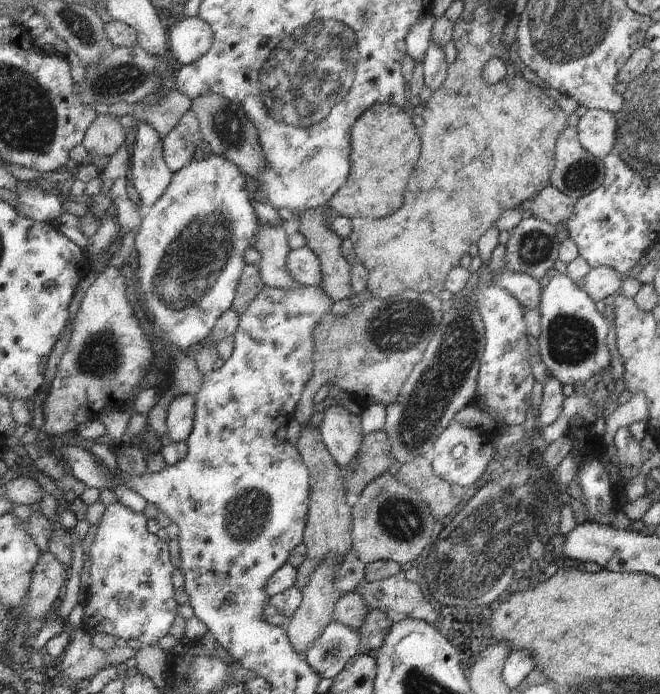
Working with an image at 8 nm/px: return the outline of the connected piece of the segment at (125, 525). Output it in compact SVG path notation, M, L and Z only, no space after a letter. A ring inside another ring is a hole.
M115 501L105 507L98 531L88 550L90 566L89 601L83 608L83 625L94 635L108 634L116 638L139 640L144 645L157 645L169 635L177 618L178 606L173 588L175 566L169 556L169 544L149 532L149 518Z

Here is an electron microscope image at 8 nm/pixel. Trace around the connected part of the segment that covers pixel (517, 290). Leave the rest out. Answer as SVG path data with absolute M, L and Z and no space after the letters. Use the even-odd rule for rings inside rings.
M498 244L492 251L488 264L493 272L493 281L508 290L525 309L537 310L541 306L543 287L528 274L513 274L507 270L507 248Z

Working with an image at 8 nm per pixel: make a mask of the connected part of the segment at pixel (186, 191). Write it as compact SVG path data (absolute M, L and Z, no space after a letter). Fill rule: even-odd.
M209 156L193 159L175 173L172 185L161 200L144 212L143 224L135 243L138 252L138 289L142 306L150 315L153 332L163 344L186 351L203 342L215 328L217 320L233 306L237 286L245 268L245 250L253 247L261 223L249 200L245 174L227 157Z

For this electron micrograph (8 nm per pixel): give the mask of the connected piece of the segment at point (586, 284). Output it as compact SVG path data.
M605 266L590 268L583 277L583 292L594 302L609 301L620 290L620 275Z

